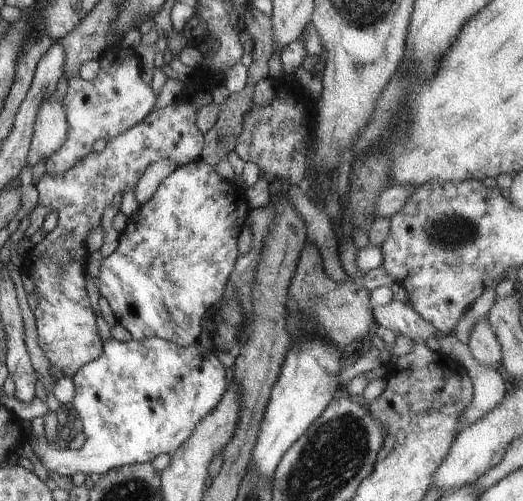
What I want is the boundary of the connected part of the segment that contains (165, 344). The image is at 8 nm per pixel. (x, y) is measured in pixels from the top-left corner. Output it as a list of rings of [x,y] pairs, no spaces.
[[[111,337],[103,341],[102,352],[99,357],[96,357],[93,361],[87,362],[83,367],[77,370],[77,373],[72,377],[75,386],[75,405],[78,410],[78,415],[85,422],[86,442],[78,450],[71,450],[69,448],[65,450],[54,450],[49,446],[49,442],[45,438],[44,417],[35,417],[30,422],[32,425],[32,432],[30,436],[35,435],[37,441],[33,445],[32,449],[36,454],[36,457],[40,459],[45,468],[59,473],[59,475],[67,475],[73,477],[75,473],[79,471],[85,475],[91,473],[104,474],[111,468],[119,467],[125,464],[152,462],[157,455],[161,453],[172,453],[181,445],[188,437],[194,432],[196,425],[201,421],[202,417],[205,417],[218,403],[221,401],[223,394],[226,392],[227,385],[227,371],[226,367],[221,363],[221,360],[208,349],[205,349],[199,341],[191,343],[191,345],[178,346],[176,343],[165,341],[163,338],[145,338],[141,341],[131,340],[129,342],[118,341]]]

